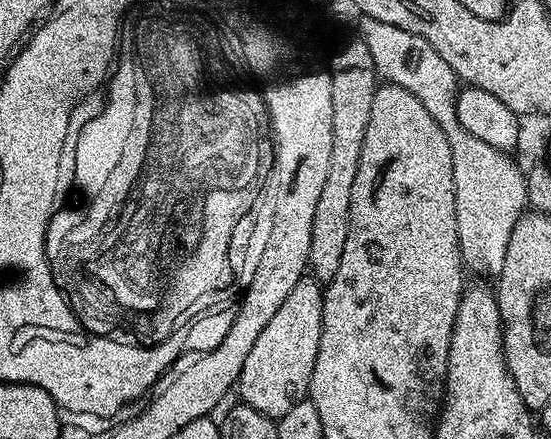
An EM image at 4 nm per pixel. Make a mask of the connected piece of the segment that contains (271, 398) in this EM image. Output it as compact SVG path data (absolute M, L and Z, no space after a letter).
M311 274L301 277L299 282L295 282L295 287L291 289L291 294L279 306L279 310L271 317L271 322L263 329L263 334L255 338L254 345L251 346L251 354L247 354L247 362L243 362L241 377L236 382L236 387L241 388L240 399L259 414L267 414L272 420L280 420L291 406L295 406L298 400L306 399L309 391L309 379L315 370L315 358L319 354L319 334L323 326L323 291L322 281L317 280Z

